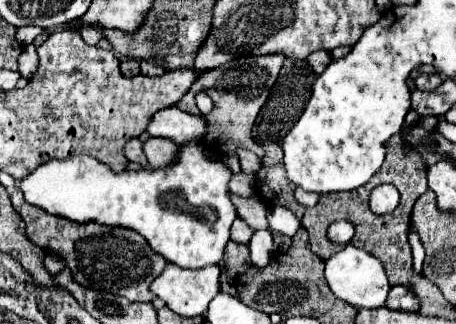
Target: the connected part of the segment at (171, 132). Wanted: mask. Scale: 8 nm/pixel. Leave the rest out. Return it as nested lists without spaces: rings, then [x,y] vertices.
[[[168,106],[166,110],[158,110],[150,118],[146,132],[150,136],[170,138],[176,144],[186,142],[186,140],[200,142],[200,138],[206,132],[206,122],[202,116],[192,116],[188,112],[178,110],[176,106]]]

